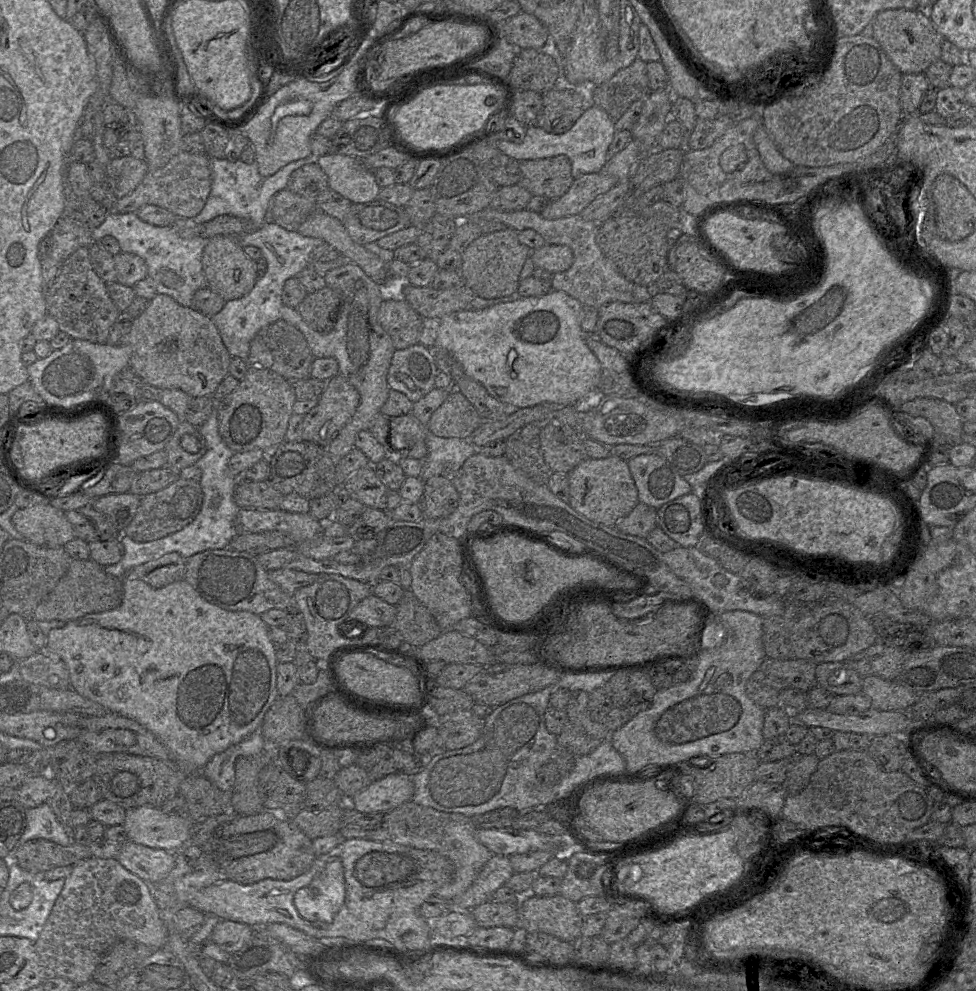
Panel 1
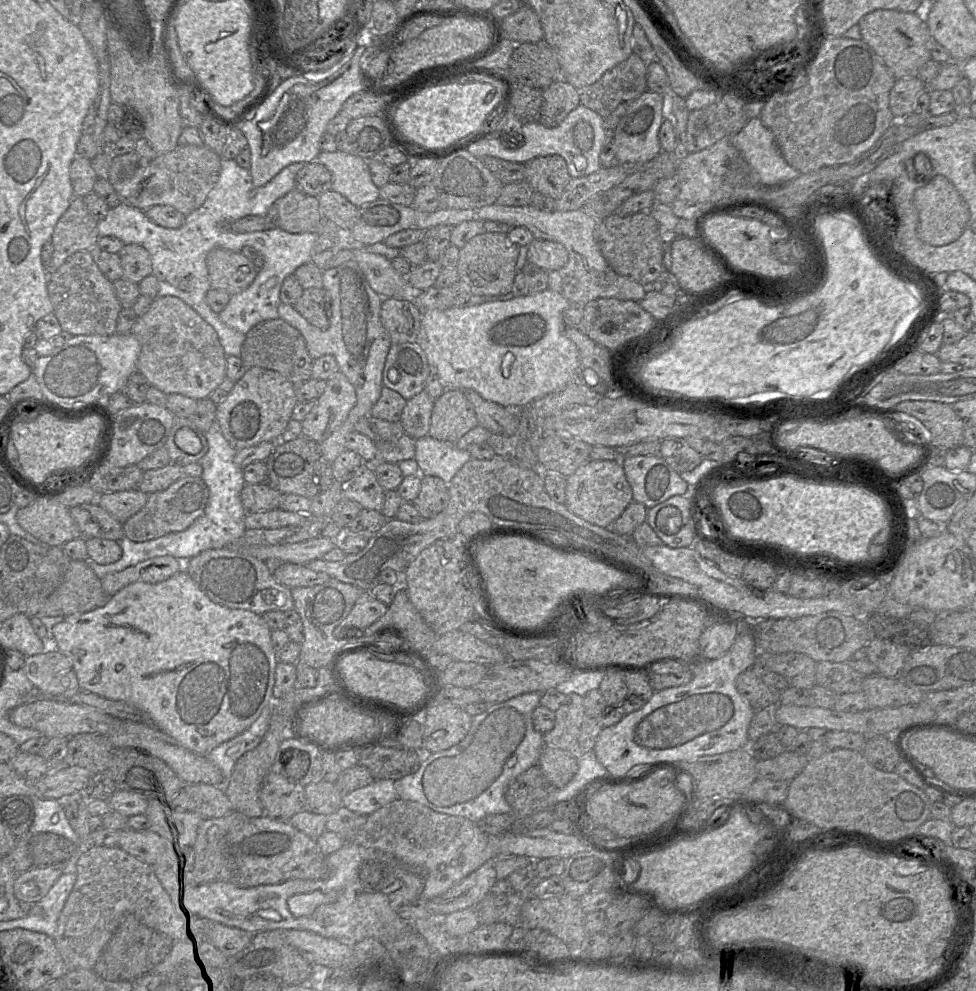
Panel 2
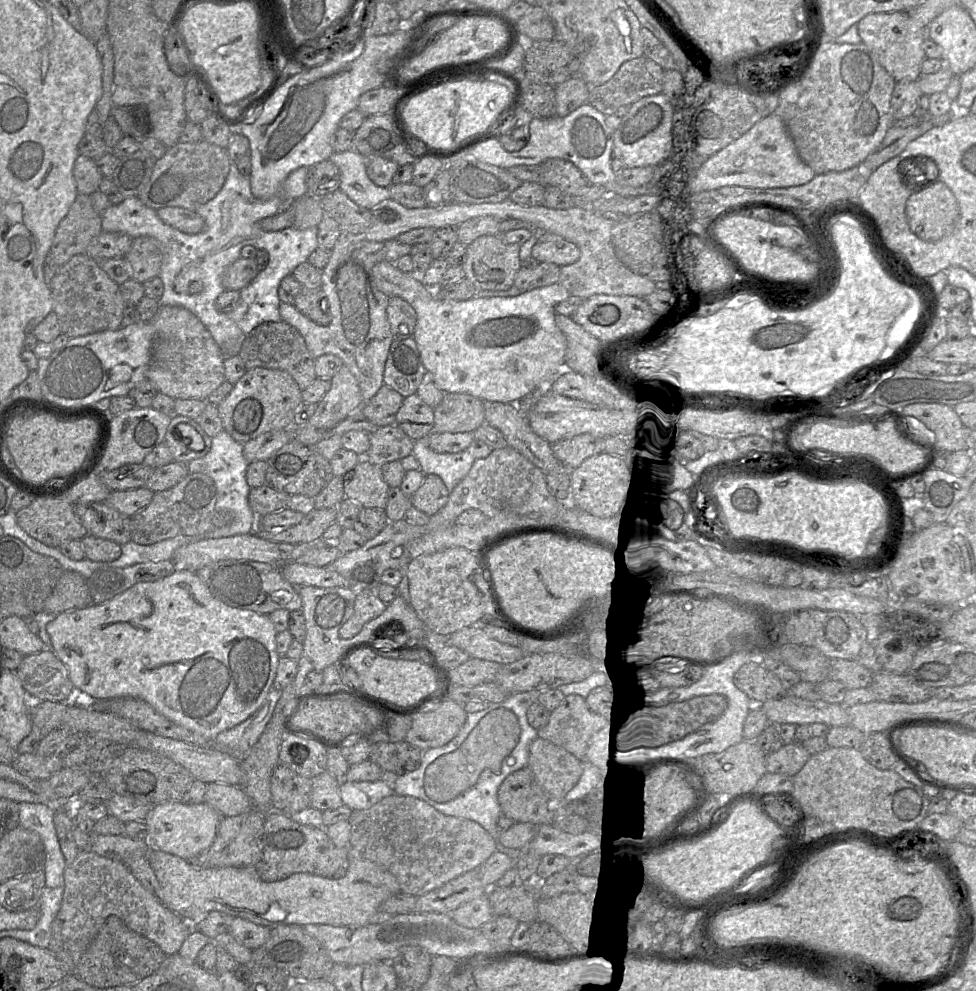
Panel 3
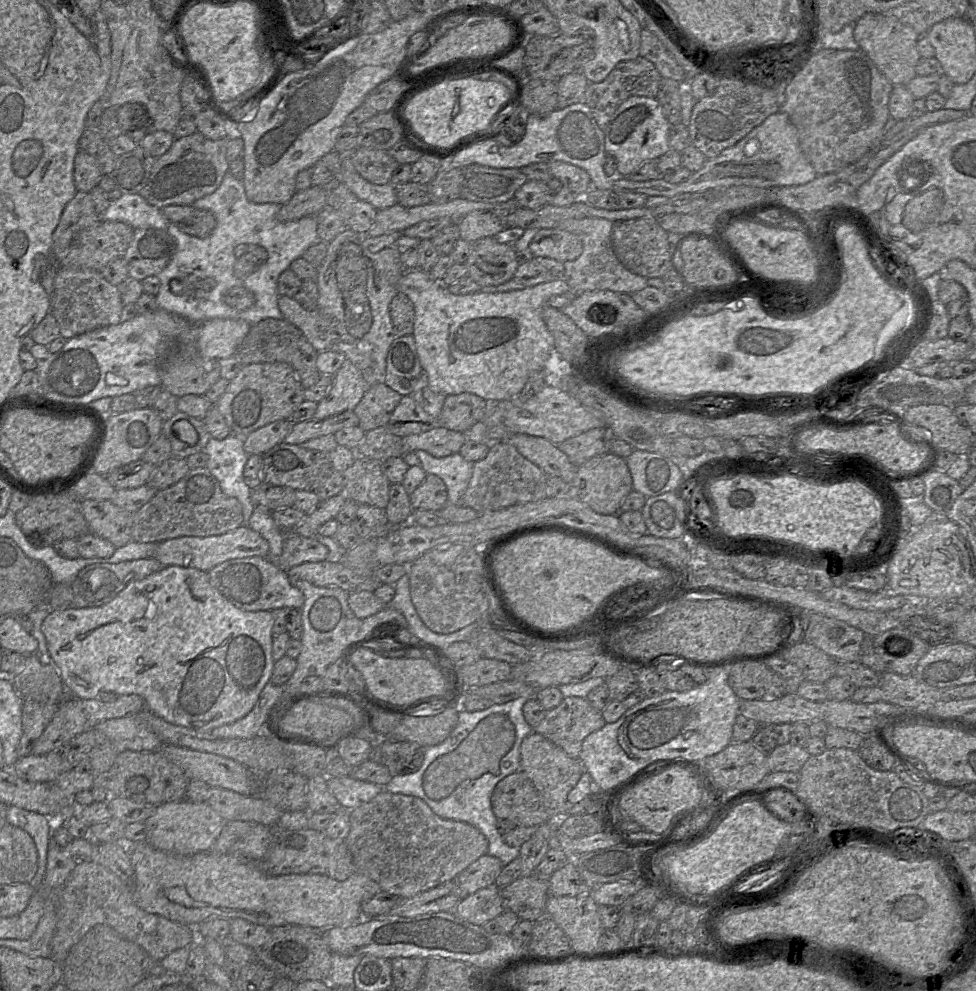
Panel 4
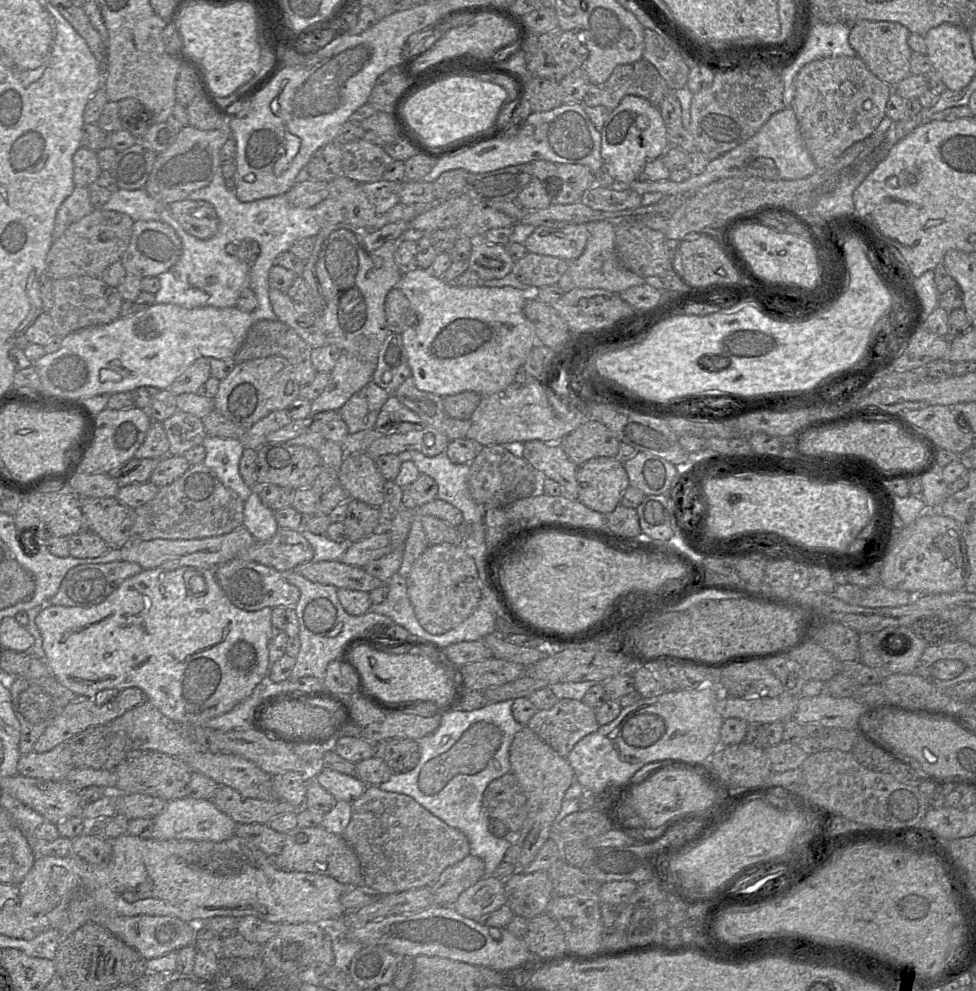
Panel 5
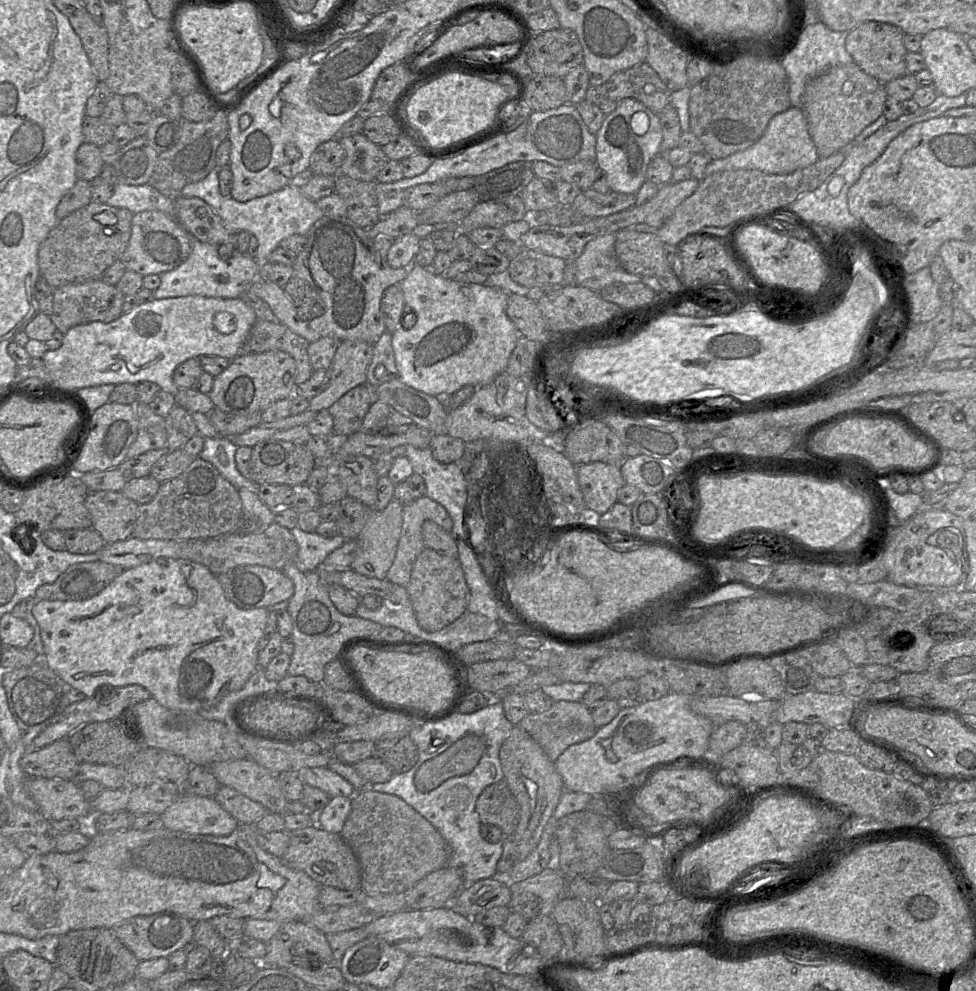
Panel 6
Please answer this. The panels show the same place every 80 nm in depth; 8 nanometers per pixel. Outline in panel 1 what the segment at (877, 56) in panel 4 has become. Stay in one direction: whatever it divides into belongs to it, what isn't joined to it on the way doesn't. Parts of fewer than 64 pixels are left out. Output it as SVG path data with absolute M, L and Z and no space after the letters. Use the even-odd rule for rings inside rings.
M889 9L872 19L873 38L902 74L924 73L941 57L943 37L934 28L927 12L921 10Z

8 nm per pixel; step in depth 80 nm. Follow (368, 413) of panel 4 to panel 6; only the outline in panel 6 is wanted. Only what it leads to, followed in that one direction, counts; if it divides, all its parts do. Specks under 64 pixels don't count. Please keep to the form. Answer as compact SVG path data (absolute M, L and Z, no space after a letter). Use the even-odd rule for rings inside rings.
M367 382L358 385L328 408L333 418L333 433L349 436L360 431L370 406L378 400L375 388Z

